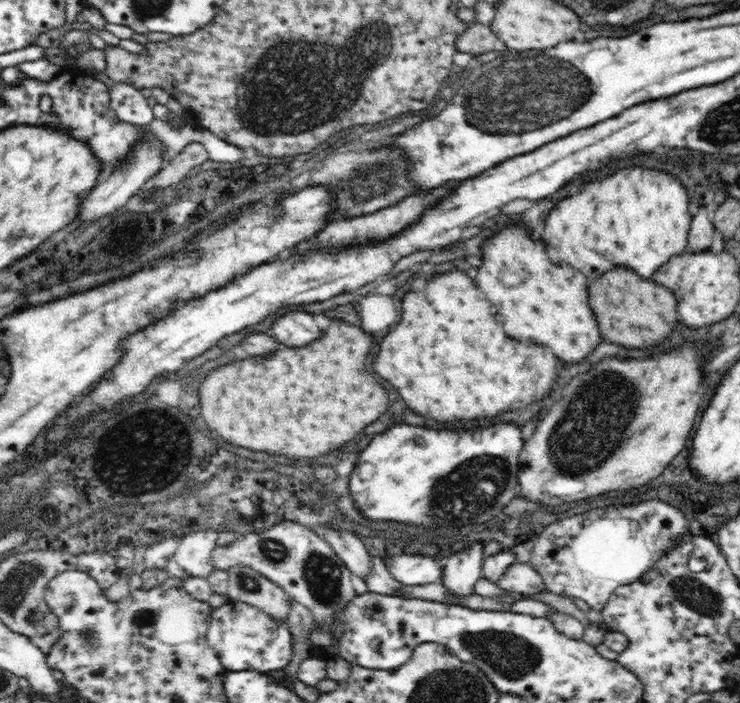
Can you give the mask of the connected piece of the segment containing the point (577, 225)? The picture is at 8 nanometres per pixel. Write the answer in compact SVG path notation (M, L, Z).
M624 168L624 170L618 170L602 180L596 180L596 182L590 182L586 184L580 194L576 196L570 196L570 198L564 198L562 202L556 204L556 208L548 214L546 218L546 226L544 226L544 232L542 232L542 240L546 242L546 252L548 252L548 258L550 262L554 264L560 264L560 262L566 262L570 264L572 268L580 270L584 276L588 278L598 278L602 276L604 272L612 270L612 268L620 268L620 266L626 266L626 268L632 268L636 274L640 274L642 278L652 278L654 272L668 262L668 258L674 258L680 256L682 252L685 252L687 247L688 234L691 226L692 216L688 215L689 194L687 190L682 188L682 184L678 184L672 176L664 174L664 172L656 172L656 170L644 170L644 168Z

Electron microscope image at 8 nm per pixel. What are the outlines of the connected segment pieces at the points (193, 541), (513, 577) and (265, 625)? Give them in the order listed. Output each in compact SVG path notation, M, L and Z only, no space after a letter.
M218 528L192 531L184 536L166 565L168 576L182 581L191 577L210 577L215 571L210 558L218 537Z
M512 563L497 584L501 589L522 595L538 594L547 590L542 576L529 563Z
M230 601L213 609L205 637L226 671L267 673L282 670L291 659L293 640L287 621L276 620L245 602Z

